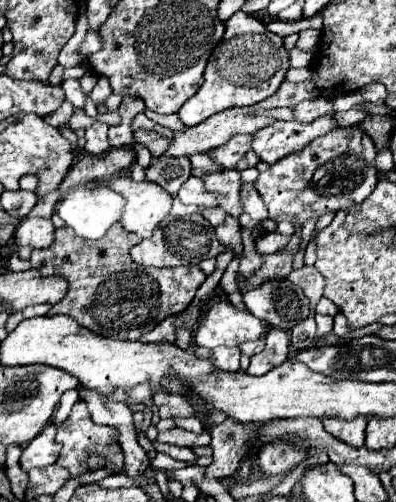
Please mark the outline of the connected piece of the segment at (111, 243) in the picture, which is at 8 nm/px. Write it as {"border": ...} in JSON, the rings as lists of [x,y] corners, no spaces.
{"border":[[[120,223],[112,225],[102,239],[84,241],[70,227],[56,229],[56,239],[48,249],[34,249],[30,263],[42,277],[58,275],[68,281],[68,293],[52,305],[48,315],[68,315],[82,327],[110,339],[138,341],[150,333],[162,319],[182,313],[194,299],[196,289],[206,275],[198,265],[176,269],[154,269],[138,265],[130,259],[128,249],[134,245],[134,235],[124,231]]]}

